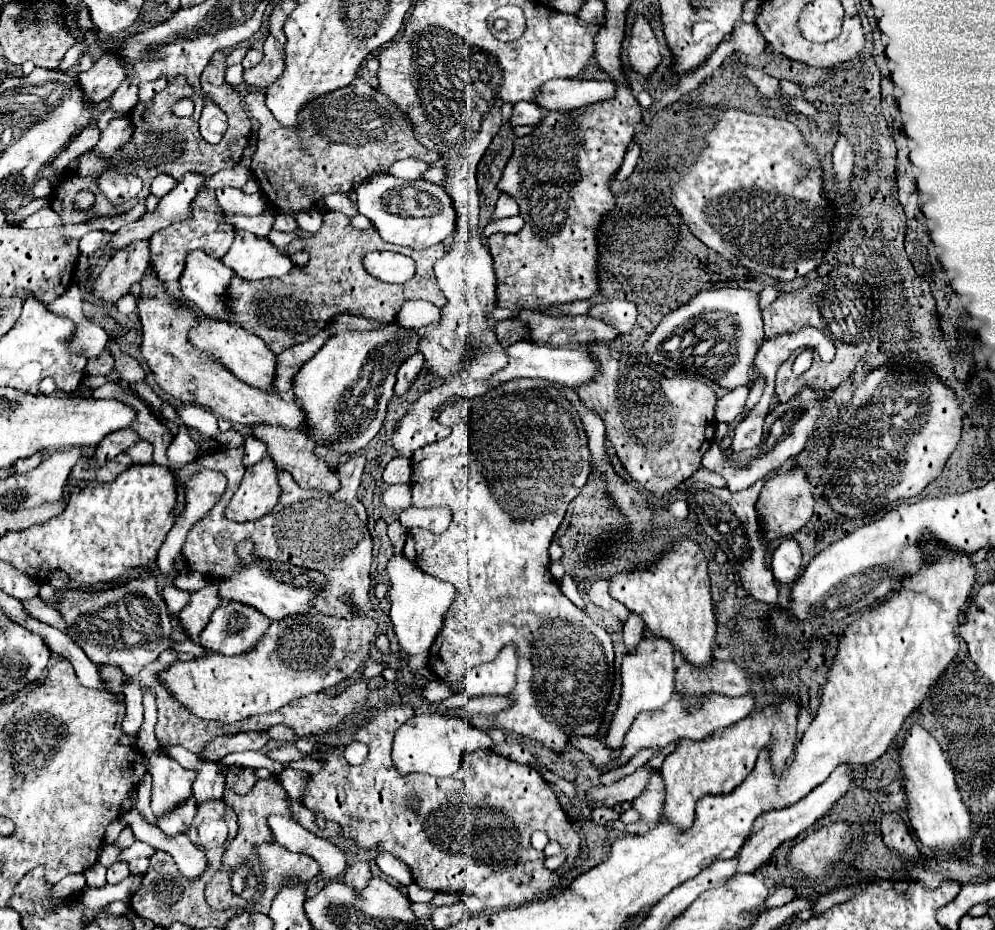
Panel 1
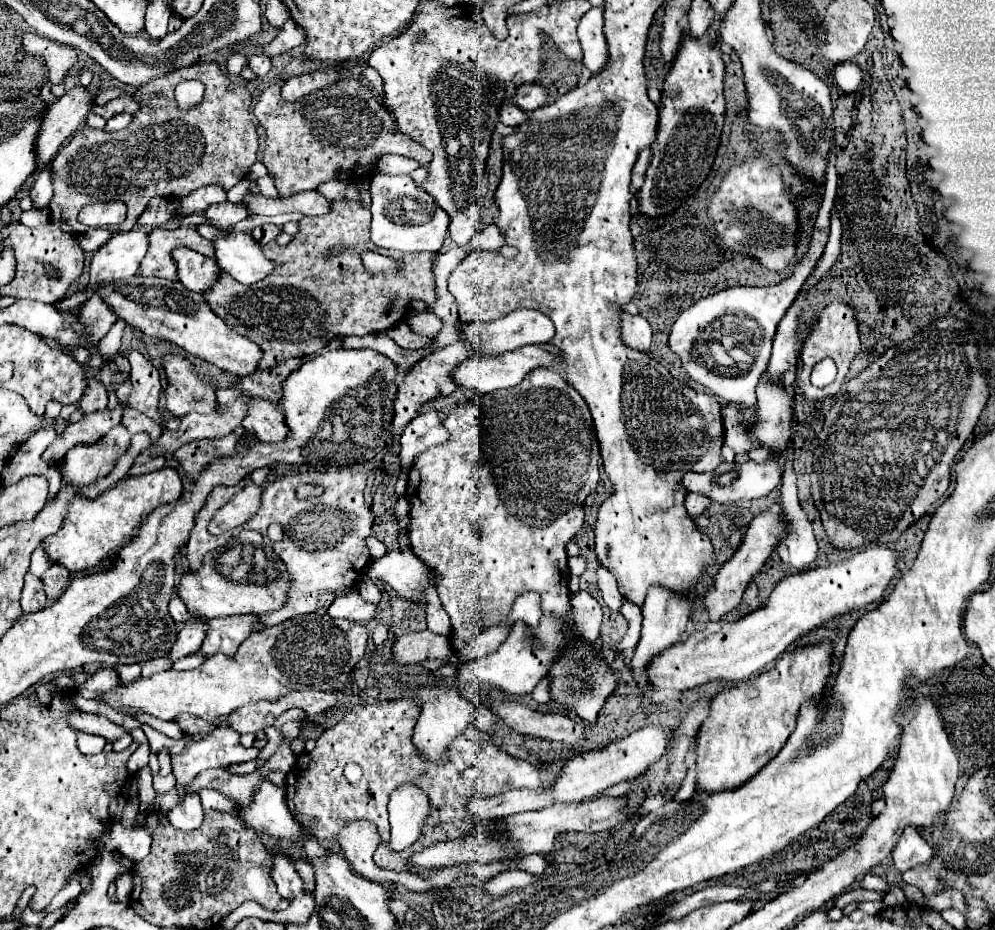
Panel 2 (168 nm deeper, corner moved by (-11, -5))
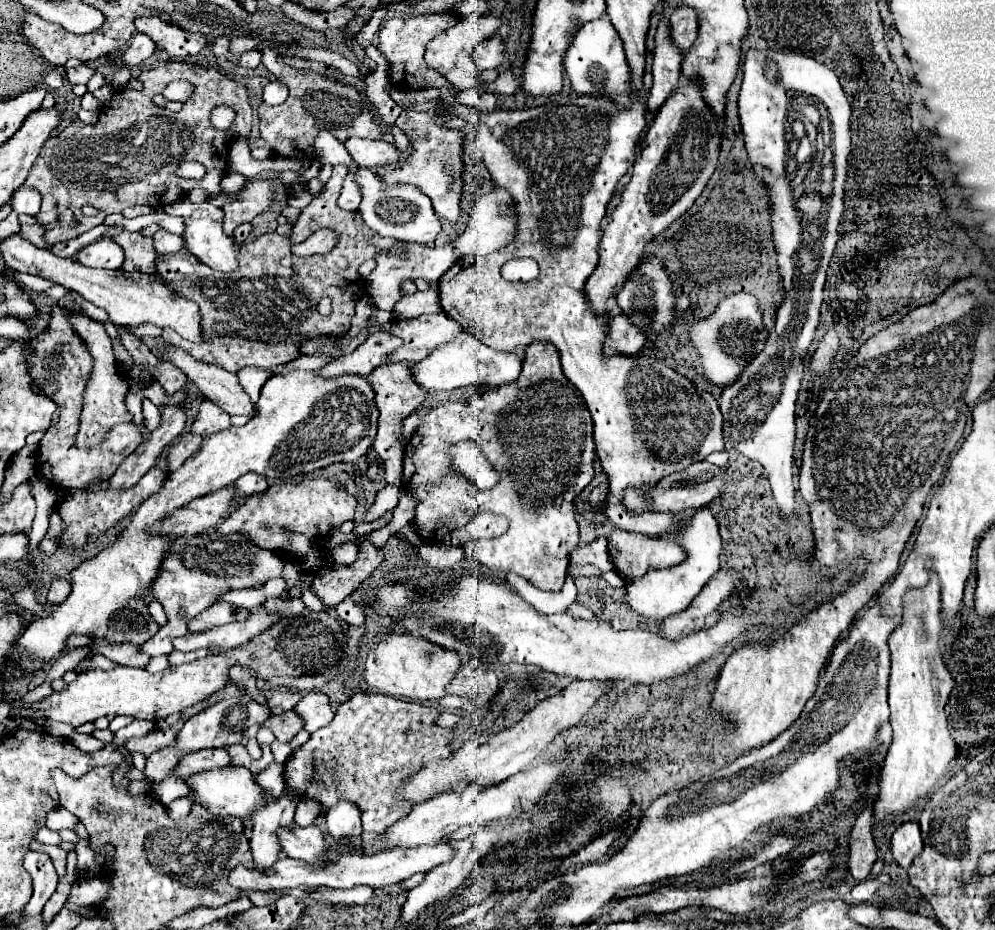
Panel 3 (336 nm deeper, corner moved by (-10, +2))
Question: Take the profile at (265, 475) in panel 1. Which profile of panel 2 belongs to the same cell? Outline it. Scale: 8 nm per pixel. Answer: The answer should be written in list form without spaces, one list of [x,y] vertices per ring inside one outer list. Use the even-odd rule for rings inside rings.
[[[246,483],[240,493],[236,493],[224,507],[214,513],[212,521],[208,523],[208,533],[220,535],[248,521],[248,517],[252,517],[260,509],[260,495],[262,487]]]

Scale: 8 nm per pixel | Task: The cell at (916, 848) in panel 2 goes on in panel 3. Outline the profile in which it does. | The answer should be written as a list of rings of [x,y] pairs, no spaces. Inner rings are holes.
[[[903,822],[891,838],[891,852],[893,858],[901,868],[909,868],[913,858],[919,856],[923,850],[923,838],[917,822]]]

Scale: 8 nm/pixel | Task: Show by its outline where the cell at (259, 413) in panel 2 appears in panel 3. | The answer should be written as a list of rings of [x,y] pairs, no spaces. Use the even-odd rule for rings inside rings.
[[[169,346],[169,348],[163,348],[161,354],[163,354],[169,362],[173,362],[187,378],[191,378],[191,380],[197,384],[197,388],[201,390],[201,394],[203,394],[205,398],[209,398],[211,402],[215,402],[215,404],[217,404],[219,408],[223,408],[227,414],[231,414],[231,416],[243,414],[243,416],[249,416],[249,418],[253,418],[253,416],[257,414],[257,408],[255,408],[255,404],[251,404],[251,398],[249,398],[249,394],[245,392],[245,388],[241,386],[237,374],[227,372],[227,370],[223,370],[221,366],[195,360],[191,354],[187,354],[187,352],[181,350],[181,348],[171,348],[171,346]]]

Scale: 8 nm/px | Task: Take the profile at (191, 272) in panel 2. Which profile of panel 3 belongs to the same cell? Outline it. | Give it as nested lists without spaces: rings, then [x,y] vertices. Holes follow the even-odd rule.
[[[159,230],[153,234],[153,242],[159,254],[175,254],[179,250],[185,250],[185,242],[181,236],[171,234],[167,230]]]

